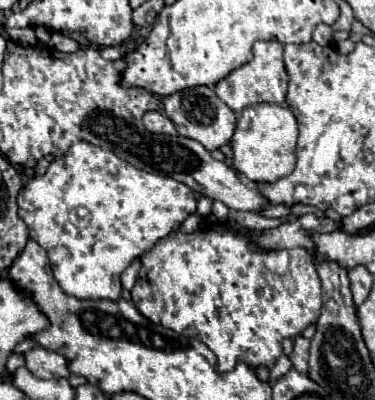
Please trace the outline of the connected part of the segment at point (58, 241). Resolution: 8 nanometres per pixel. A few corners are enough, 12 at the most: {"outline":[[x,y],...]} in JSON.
{"outline":[[78,141],[18,217],[78,299],[196,211],[190,187]]}

